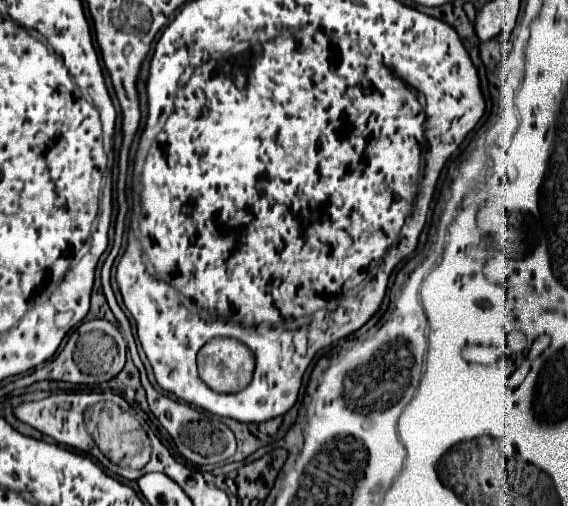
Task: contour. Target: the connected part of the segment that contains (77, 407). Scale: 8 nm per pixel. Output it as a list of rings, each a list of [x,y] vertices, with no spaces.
[[[111,390],[84,392],[60,391],[52,393],[50,397],[46,397],[46,399],[42,399],[42,401],[32,401],[32,403],[22,403],[22,405],[18,405],[16,411],[14,411],[14,415],[16,415],[20,421],[28,423],[30,427],[38,429],[40,433],[52,437],[56,443],[74,447],[74,449],[78,449],[78,451],[82,451],[82,453],[88,453],[88,455],[92,455],[94,459],[98,459],[98,461],[104,465],[106,457],[104,457],[100,451],[96,451],[96,443],[94,443],[94,439],[88,435],[86,425],[84,425],[84,411],[88,411],[88,407],[92,407],[92,405],[96,405],[96,403],[104,403],[104,401],[108,401],[108,403],[120,403],[120,407],[124,407],[124,411],[130,407],[129,403],[119,393]]]

